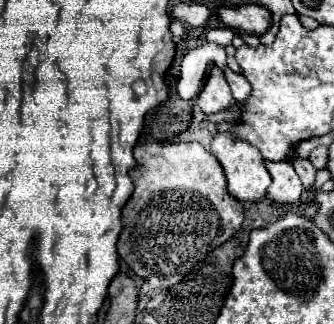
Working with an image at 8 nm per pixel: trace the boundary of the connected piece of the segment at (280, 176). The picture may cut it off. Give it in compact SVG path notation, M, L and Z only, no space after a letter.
M266 162L272 176L272 186L268 188L268 198L278 204L298 202L304 188L290 162Z

